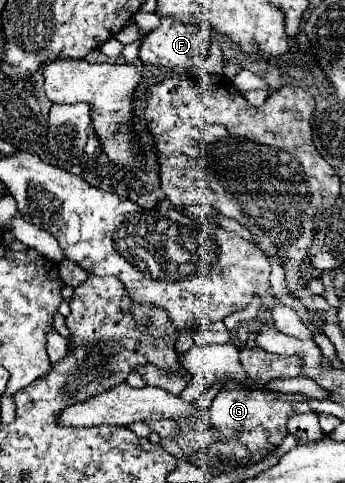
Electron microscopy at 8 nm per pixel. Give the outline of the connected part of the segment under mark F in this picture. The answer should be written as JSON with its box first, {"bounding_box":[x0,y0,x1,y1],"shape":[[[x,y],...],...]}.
{"bounding_box":[140,18,210,68],"shape":[[[162,18],[160,26],[148,32],[140,44],[140,60],[144,64],[166,66],[166,68],[196,68],[202,58],[208,56],[210,48],[210,28],[198,26],[194,22],[174,22],[174,18]]]}

